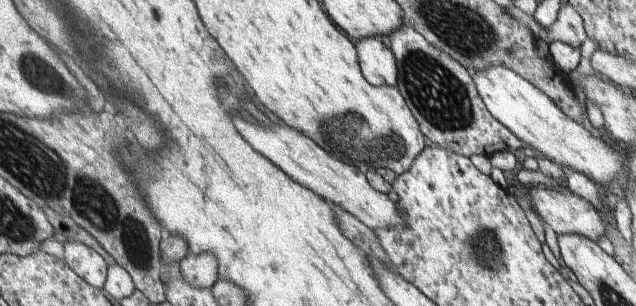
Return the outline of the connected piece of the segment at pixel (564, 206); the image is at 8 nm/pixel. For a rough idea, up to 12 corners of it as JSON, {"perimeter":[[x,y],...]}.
{"perimeter":[[539,185],[532,206],[558,235],[597,241],[605,219],[569,190]]}

